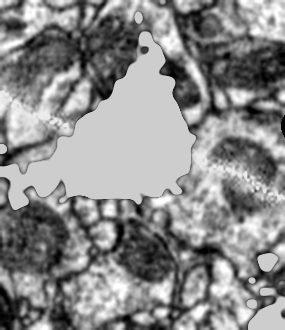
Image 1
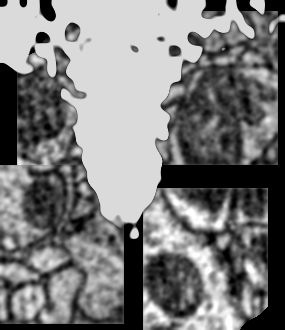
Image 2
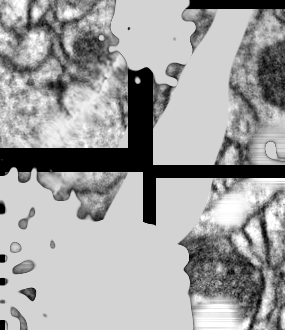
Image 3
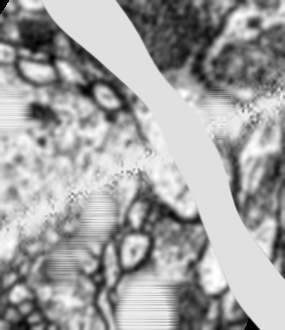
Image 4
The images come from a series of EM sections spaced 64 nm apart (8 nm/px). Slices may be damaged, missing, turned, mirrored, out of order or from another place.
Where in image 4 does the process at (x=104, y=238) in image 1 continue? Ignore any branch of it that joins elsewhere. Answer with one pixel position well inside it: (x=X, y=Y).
(x=88, y=264)

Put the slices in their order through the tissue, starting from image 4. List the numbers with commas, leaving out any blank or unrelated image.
4, 3, 2, 1

